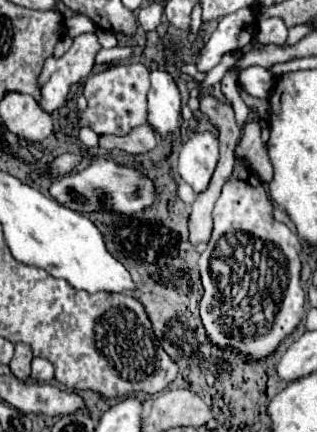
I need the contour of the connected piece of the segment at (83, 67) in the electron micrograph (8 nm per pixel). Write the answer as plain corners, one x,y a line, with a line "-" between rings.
84,33
84,35
78,35
72,43
72,47
62,55
62,57
48,57
46,63
44,63
44,69
38,77
38,87
40,87
40,101
38,105
46,111
46,113
54,113
56,109
62,107
62,103
66,103
66,97
70,93
70,87
74,83
80,83
80,79
86,79
90,73
92,73
92,67
94,67
94,57
100,49
100,43
96,39
94,33

